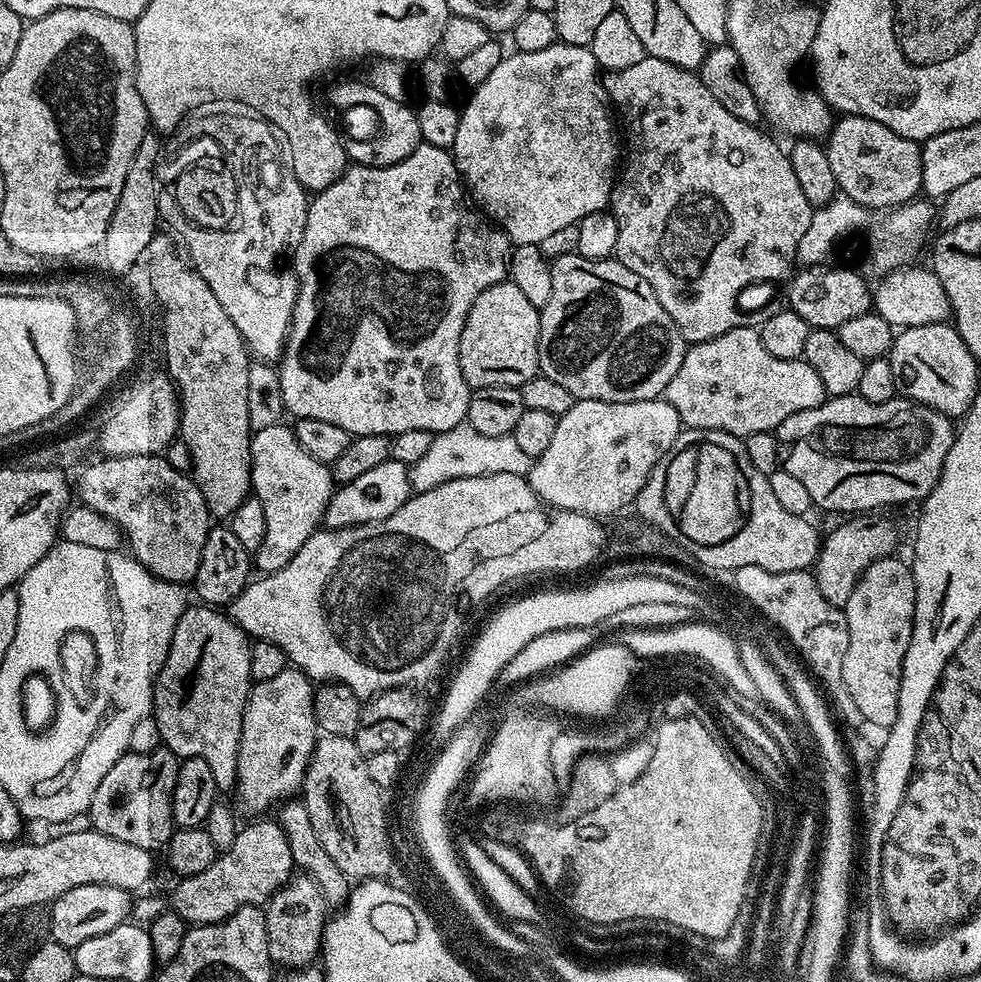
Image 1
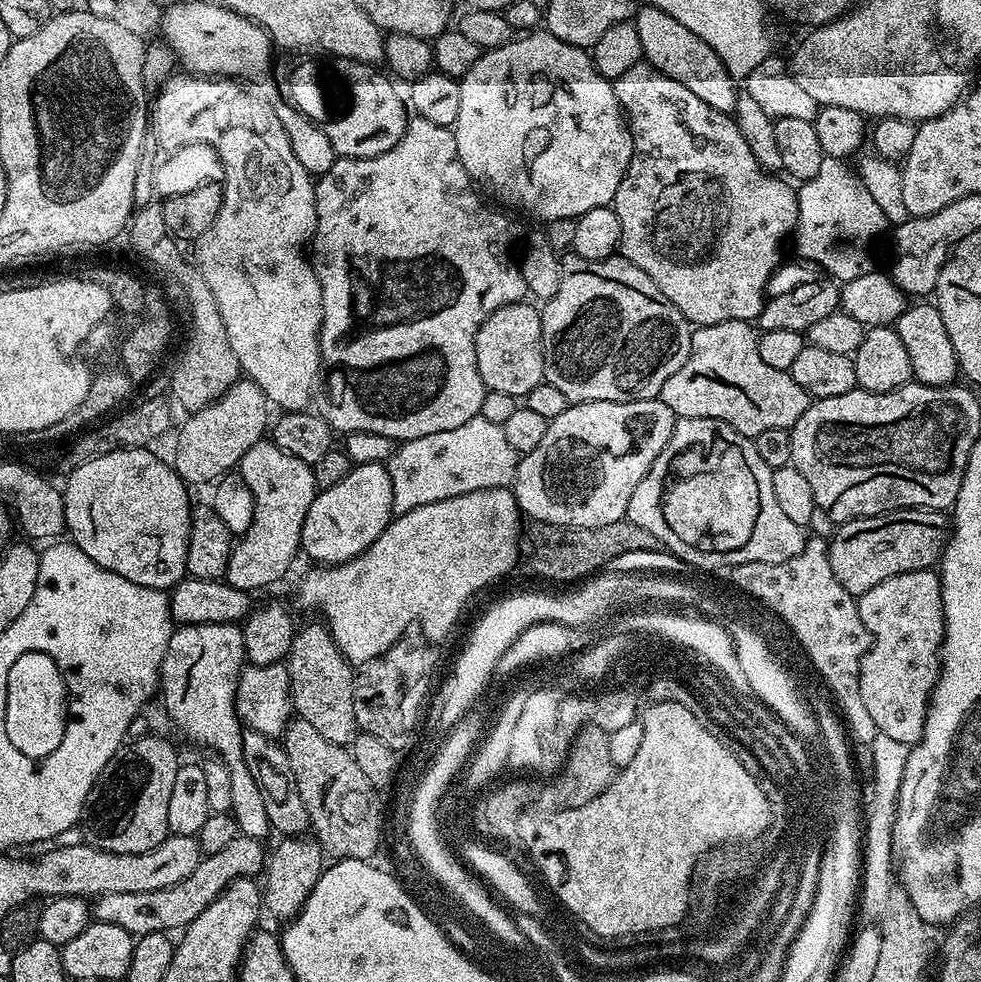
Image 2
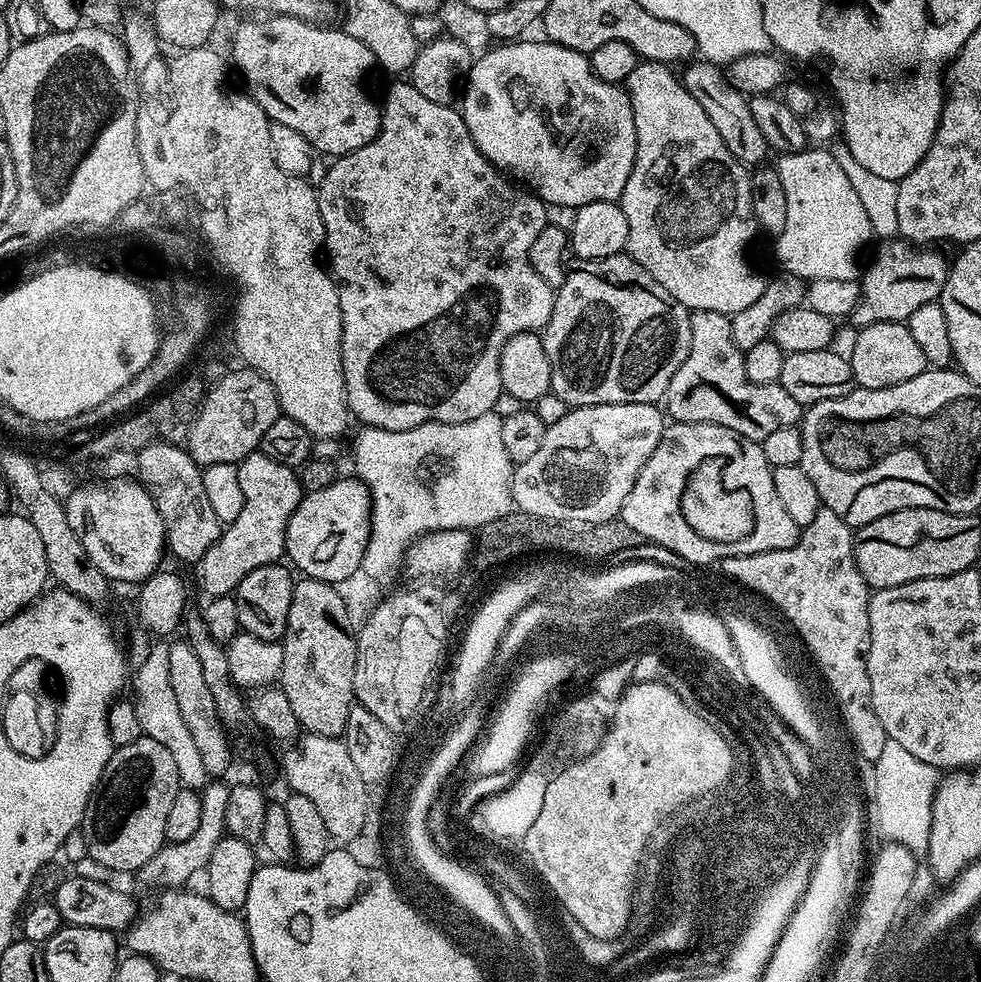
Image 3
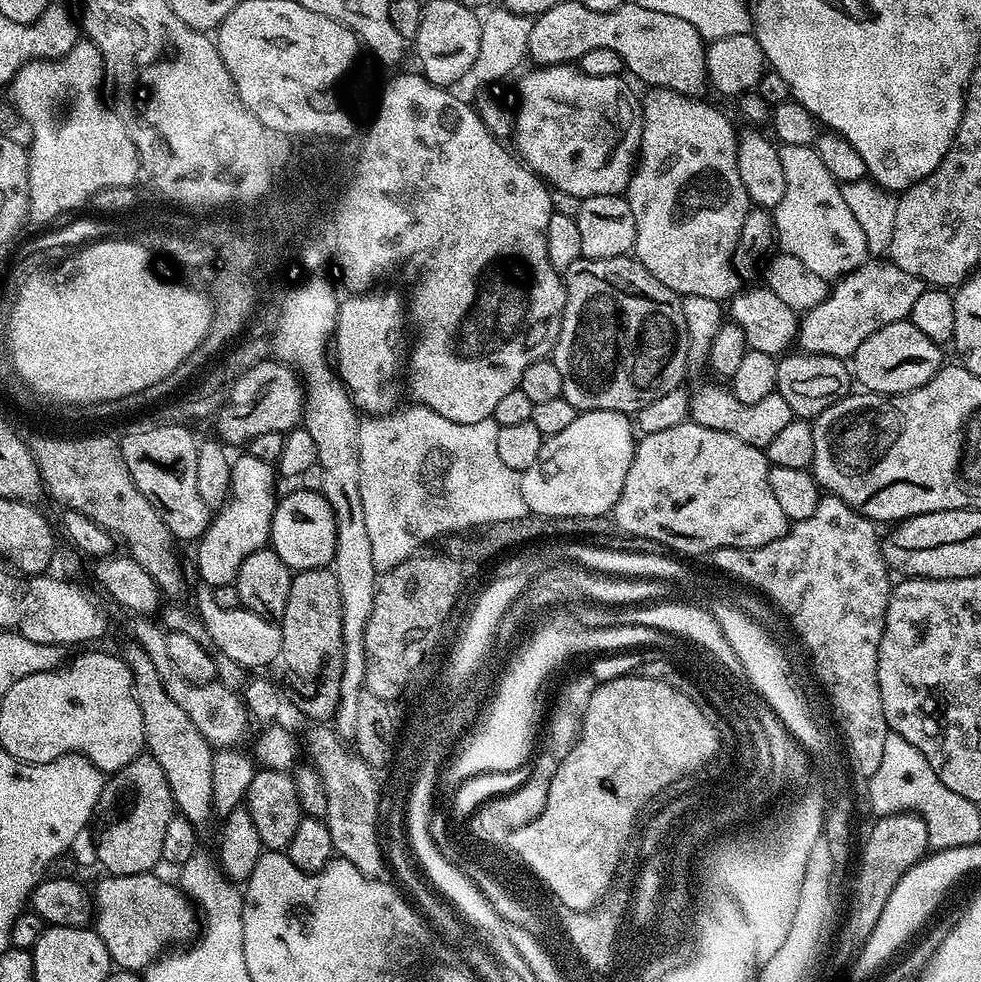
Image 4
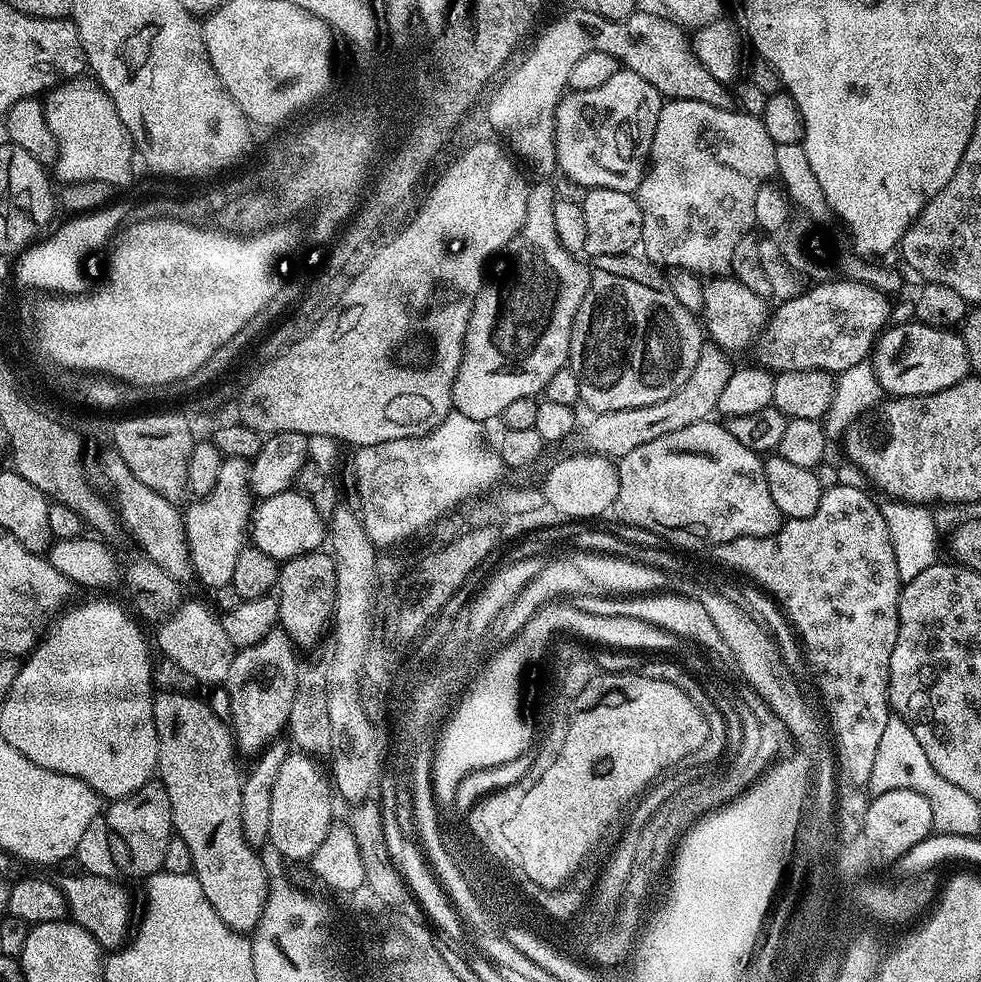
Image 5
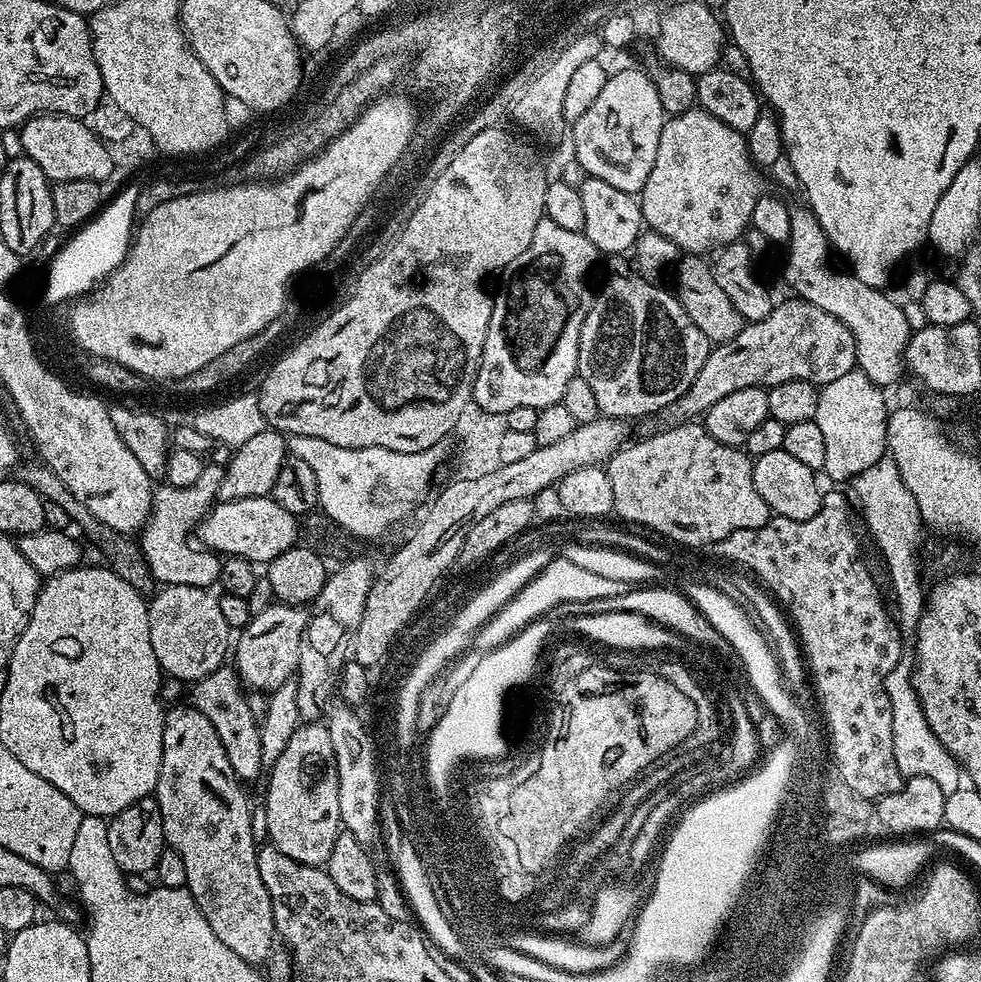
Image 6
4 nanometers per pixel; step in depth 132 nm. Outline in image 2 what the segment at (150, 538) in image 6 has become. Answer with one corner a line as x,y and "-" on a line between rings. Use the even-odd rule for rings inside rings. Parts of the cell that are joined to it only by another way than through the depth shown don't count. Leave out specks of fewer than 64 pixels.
271,439
259,440
238,462
238,475
250,486
254,494
254,522
244,536
233,543
228,559
228,569
223,579
238,590
255,594
259,588
276,584
288,572
296,552
301,551
302,522
306,522
306,510
317,494
312,465
286,454

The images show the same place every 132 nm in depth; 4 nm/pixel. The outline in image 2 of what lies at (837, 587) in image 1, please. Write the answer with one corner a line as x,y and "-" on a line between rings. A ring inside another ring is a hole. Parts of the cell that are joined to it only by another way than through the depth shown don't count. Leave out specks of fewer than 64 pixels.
899,508
896,512
883,512
877,516
863,516
857,520
848,520
835,529
836,533
828,540
828,561
830,570
834,570
834,578
846,586
852,596
866,594
866,590
874,590
878,582
886,582
886,578
894,578
894,574
913,572
923,568
931,569
939,561
945,543
950,535
950,520
943,511
927,508

